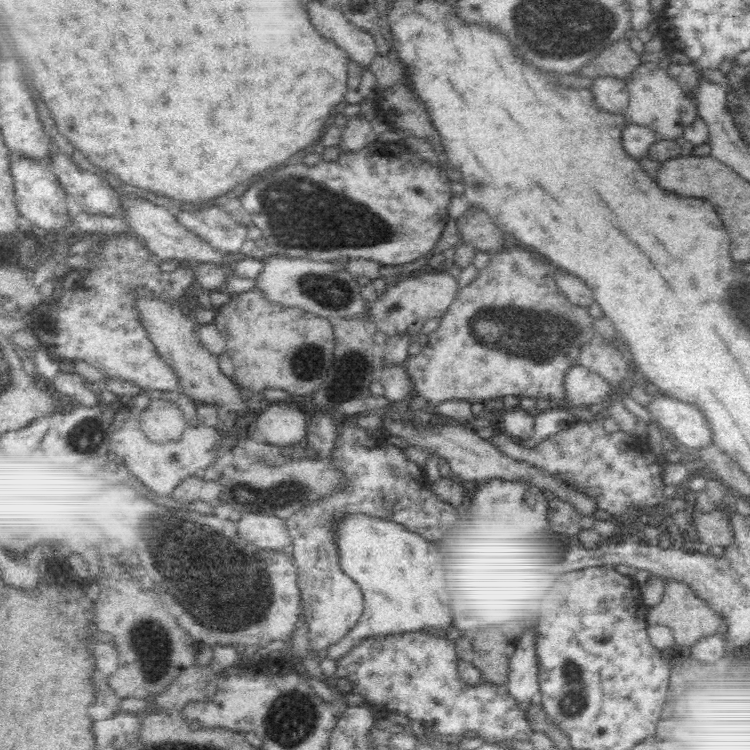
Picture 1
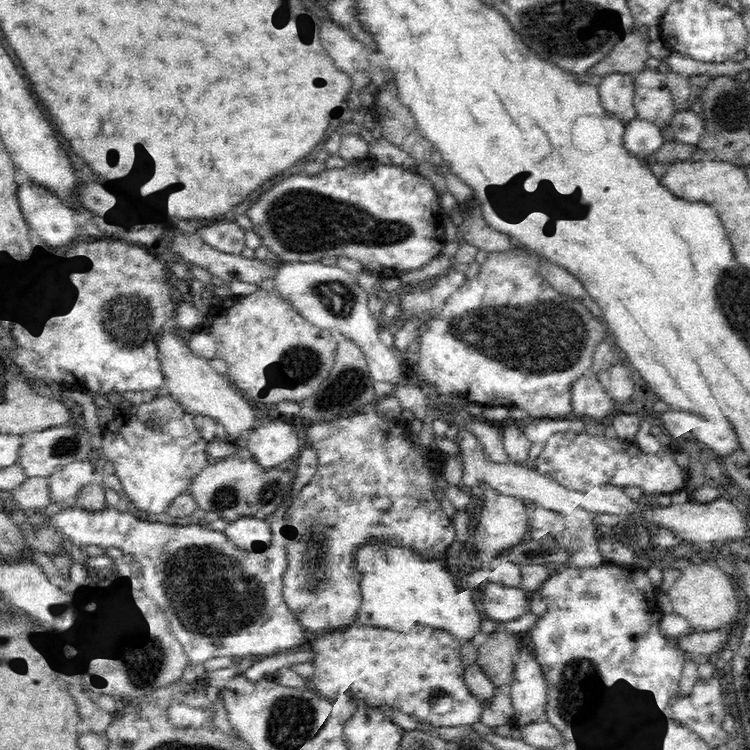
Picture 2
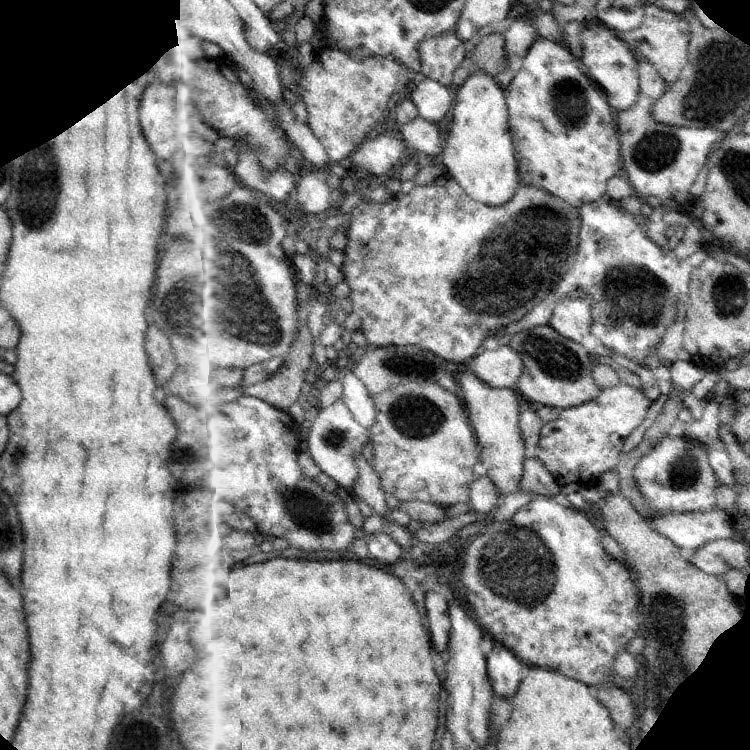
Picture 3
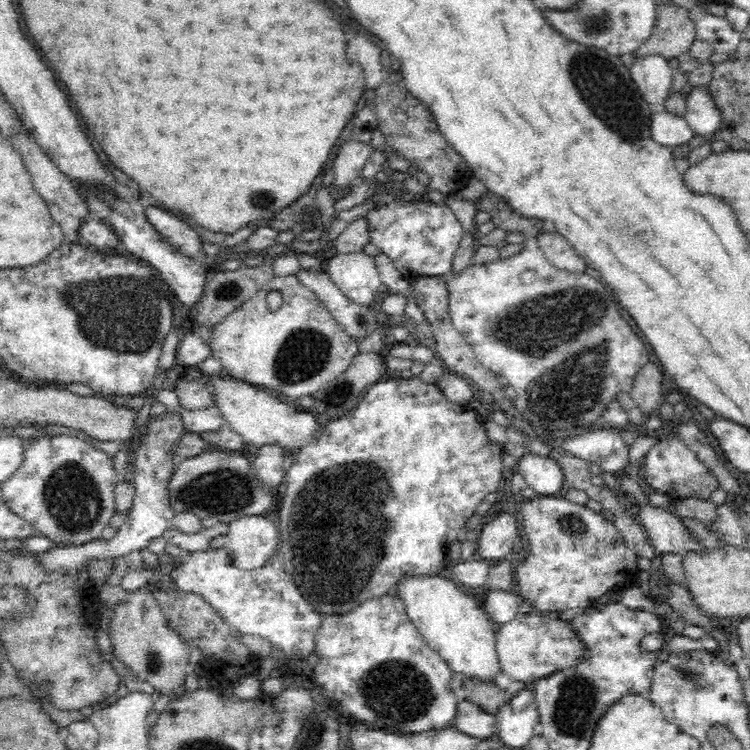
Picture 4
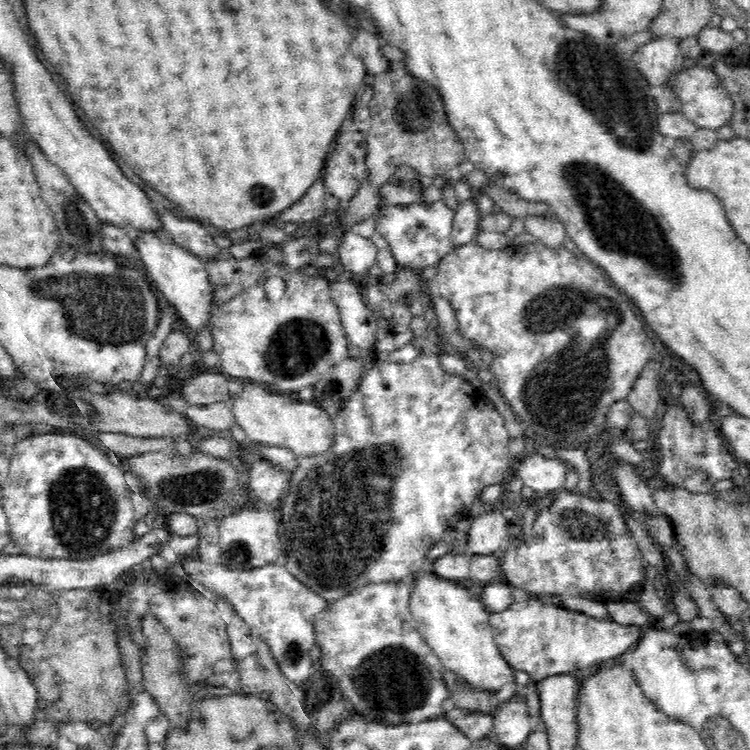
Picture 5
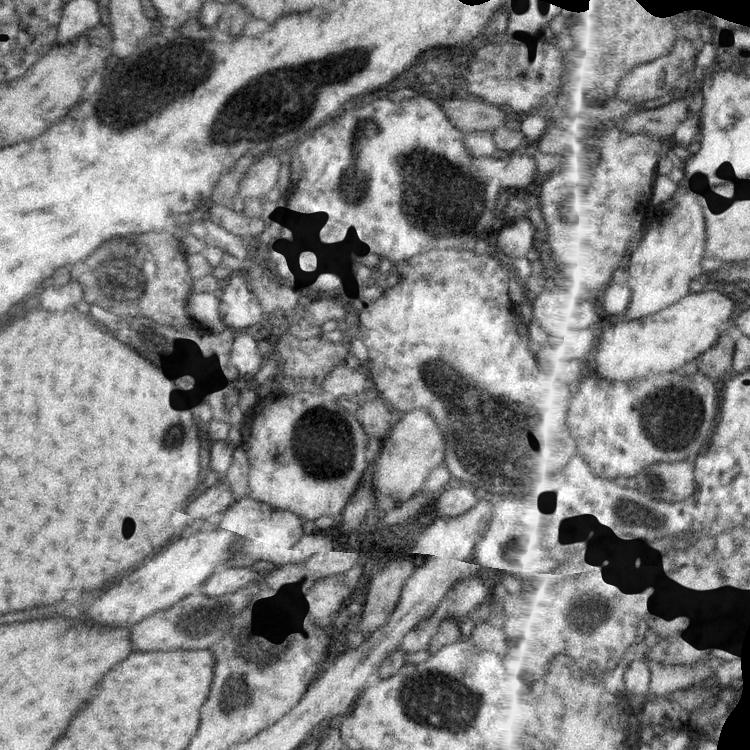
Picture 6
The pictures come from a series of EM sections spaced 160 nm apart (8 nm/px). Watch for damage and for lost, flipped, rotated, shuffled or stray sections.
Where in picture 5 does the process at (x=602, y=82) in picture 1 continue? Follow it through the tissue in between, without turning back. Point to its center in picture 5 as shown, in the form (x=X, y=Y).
(x=656, y=60)

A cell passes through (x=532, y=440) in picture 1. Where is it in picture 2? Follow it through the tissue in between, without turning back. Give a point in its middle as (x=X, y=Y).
(x=538, y=432)

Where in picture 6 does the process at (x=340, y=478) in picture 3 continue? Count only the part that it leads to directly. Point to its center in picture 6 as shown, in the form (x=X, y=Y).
(x=245, y=356)

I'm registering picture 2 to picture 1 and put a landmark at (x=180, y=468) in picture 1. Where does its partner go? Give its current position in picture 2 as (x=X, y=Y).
(x=173, y=473)

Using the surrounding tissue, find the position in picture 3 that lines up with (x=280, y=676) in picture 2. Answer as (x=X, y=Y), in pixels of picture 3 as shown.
(x=635, y=191)

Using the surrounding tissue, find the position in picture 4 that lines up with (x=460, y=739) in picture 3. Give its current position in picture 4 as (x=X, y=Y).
(x=59, y=144)

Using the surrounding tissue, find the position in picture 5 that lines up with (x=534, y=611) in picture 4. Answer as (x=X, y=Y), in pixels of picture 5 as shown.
(x=528, y=603)

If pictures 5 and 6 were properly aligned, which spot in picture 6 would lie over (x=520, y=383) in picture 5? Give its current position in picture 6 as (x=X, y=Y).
(x=414, y=239)

